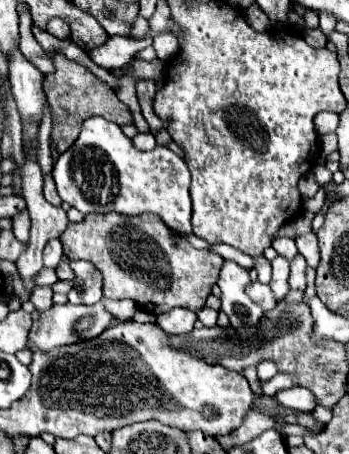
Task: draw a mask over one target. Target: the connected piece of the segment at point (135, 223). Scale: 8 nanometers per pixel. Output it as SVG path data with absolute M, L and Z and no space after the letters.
M86 215L80 223L72 223L62 235L64 257L94 263L104 273L106 299L134 299L140 309L154 315L184 307L198 313L214 283L224 259L208 249L194 249L184 237L172 233L166 223L152 215Z

